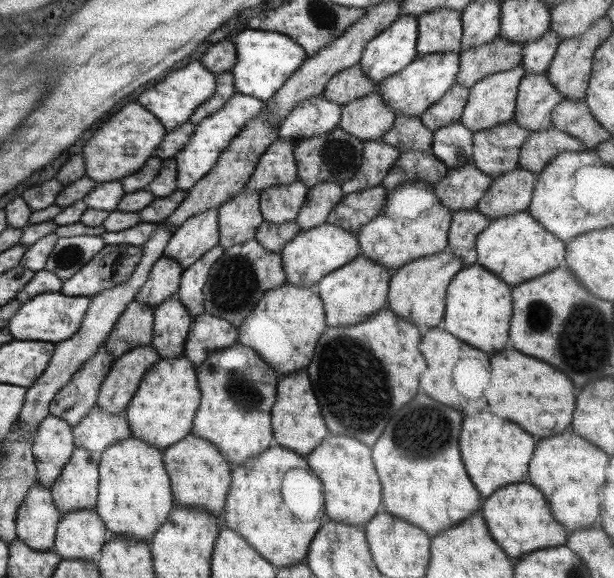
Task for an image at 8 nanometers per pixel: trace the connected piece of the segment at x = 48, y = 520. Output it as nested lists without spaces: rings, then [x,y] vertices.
[[[36,483],[28,488],[16,512],[16,535],[34,551],[53,549],[60,512],[52,503],[48,488]]]

